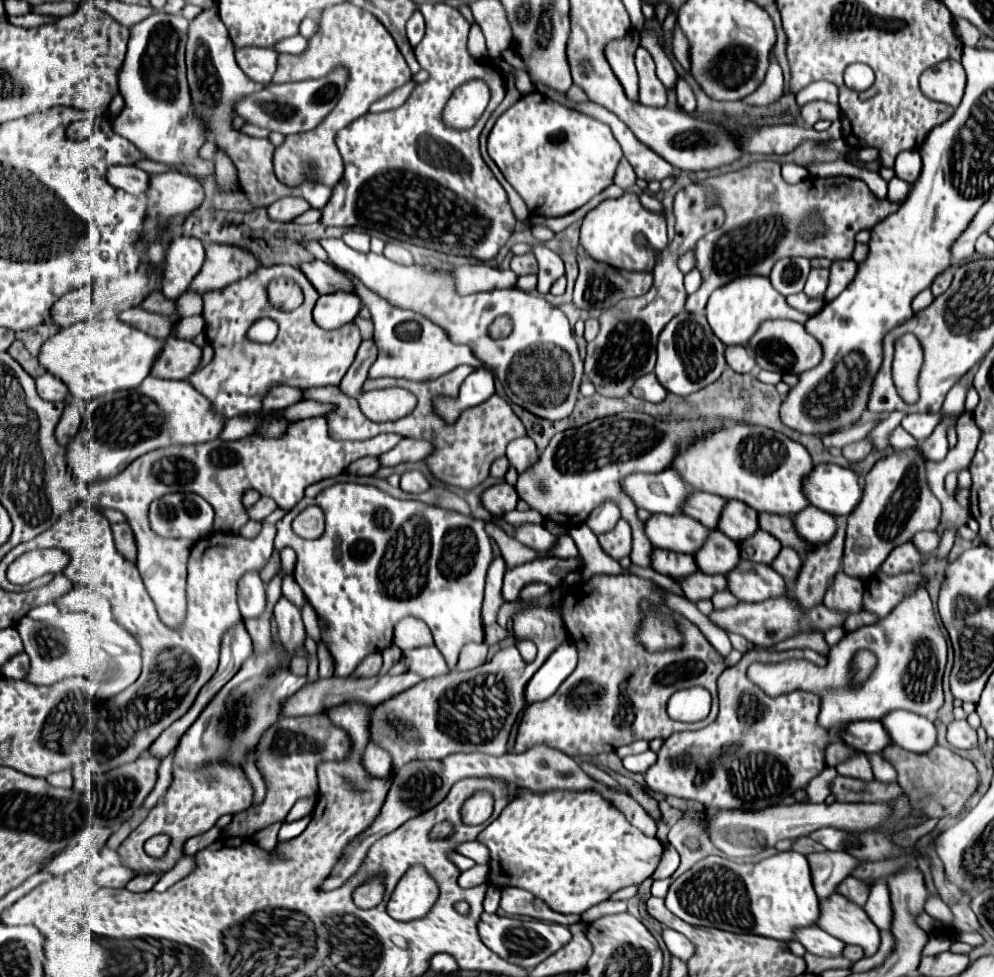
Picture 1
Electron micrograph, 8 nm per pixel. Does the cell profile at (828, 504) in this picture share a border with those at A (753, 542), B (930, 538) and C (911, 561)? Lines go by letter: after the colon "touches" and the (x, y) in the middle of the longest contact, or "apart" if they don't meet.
A: apart
B: apart
C: apart

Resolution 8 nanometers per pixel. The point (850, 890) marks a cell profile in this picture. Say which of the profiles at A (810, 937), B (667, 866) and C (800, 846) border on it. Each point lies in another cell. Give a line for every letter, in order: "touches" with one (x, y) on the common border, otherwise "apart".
A: apart
B: apart
C: apart

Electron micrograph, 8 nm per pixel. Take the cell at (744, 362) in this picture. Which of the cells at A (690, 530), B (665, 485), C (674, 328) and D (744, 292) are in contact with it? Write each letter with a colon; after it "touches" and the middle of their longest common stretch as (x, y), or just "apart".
A: apart
B: apart
C: touches (724, 357)
D: touches (735, 344)

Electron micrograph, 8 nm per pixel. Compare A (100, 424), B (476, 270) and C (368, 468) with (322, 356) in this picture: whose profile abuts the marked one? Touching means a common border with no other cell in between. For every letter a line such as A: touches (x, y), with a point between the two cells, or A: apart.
A: touches (206, 397)
B: apart
C: apart

